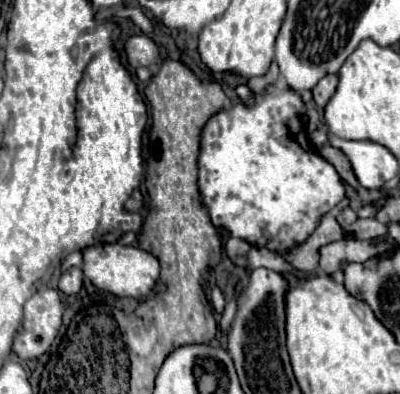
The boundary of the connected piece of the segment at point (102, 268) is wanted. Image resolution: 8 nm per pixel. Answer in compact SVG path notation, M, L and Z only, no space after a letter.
M93 245L83 249L83 273L97 289L117 297L145 297L159 279L159 261L151 253L131 245Z

